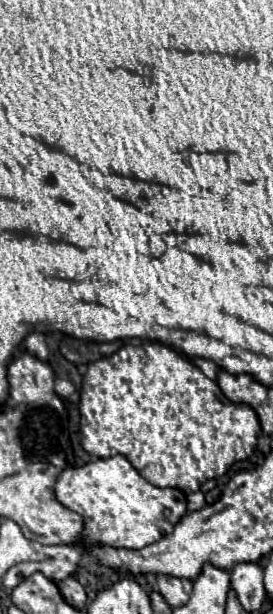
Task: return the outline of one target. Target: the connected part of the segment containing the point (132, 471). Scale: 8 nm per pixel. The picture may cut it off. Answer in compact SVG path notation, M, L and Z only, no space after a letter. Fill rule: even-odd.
M110 456L82 468L66 468L56 482L56 498L70 510L78 512L84 518L84 538L90 544L110 544L114 548L144 548L152 542L158 542L178 520L186 514L186 494L176 488L158 488L142 478L136 468L124 456Z

